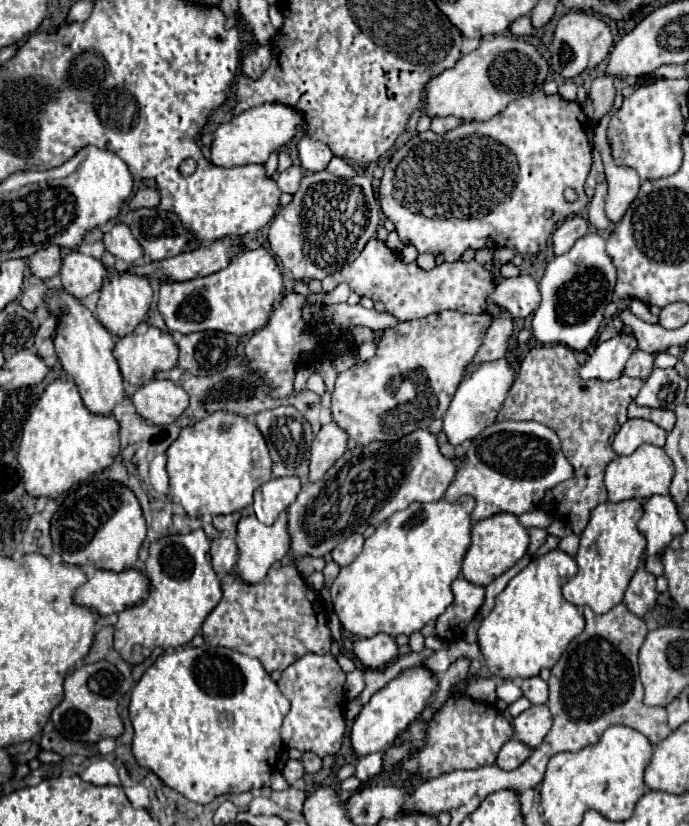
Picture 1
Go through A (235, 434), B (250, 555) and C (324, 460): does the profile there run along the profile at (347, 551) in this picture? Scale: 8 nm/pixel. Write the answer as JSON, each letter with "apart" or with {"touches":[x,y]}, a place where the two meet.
{"A":"apart","B":"apart","C":"apart"}

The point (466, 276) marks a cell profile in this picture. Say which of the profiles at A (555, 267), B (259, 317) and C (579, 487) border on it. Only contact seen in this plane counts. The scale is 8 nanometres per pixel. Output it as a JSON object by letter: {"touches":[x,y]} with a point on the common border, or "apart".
{"A":"apart","B":"apart","C":"apart"}

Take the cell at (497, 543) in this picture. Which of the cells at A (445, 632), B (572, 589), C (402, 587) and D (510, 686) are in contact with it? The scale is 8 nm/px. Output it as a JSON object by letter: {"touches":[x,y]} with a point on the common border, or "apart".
{"A":{"touches":[471,581]},"B":"apart","C":{"touches":[468,548]},"D":"apart"}

